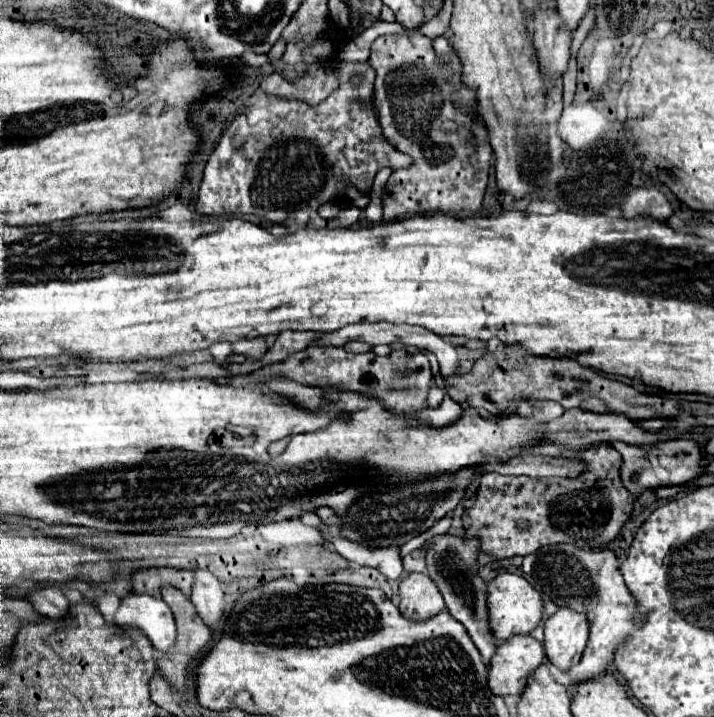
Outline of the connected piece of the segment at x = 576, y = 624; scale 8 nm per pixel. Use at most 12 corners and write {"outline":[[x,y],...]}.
{"outline":[[559,609],[545,621],[545,655],[561,671],[579,663],[587,617]]}

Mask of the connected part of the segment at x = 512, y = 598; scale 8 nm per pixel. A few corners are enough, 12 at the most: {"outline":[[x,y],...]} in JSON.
{"outline":[[501,573],[487,585],[497,641],[529,635],[543,615],[525,577]]}

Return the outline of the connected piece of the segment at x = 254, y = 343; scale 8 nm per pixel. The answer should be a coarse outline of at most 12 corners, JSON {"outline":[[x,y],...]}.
{"outline":[[245,339],[231,345],[235,353],[261,359],[267,353],[265,339]]}

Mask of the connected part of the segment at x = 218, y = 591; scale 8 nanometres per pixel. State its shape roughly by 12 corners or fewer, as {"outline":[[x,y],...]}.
{"outline":[[193,571],[191,601],[205,625],[223,615],[223,585],[209,571]]}

